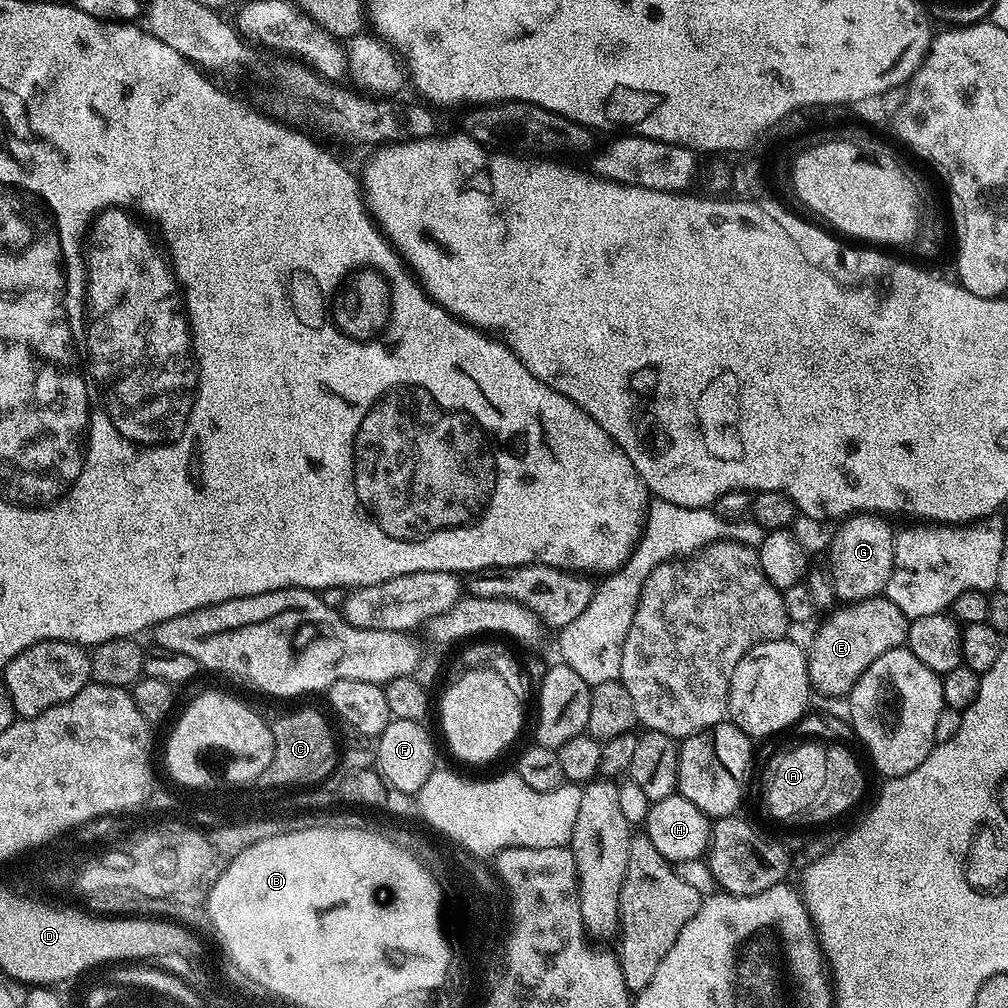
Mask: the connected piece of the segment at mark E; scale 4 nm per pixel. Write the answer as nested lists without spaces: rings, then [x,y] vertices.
[[[884,594],[879,596],[871,596],[865,600],[853,600],[851,602],[841,603],[839,606],[833,607],[831,611],[827,613],[823,618],[824,621],[819,621],[816,624],[816,633],[814,634],[813,644],[806,649],[806,655],[808,657],[808,678],[813,689],[816,688],[824,696],[840,696],[840,698],[847,697],[848,693],[851,692],[852,687],[858,682],[858,678],[862,678],[862,674],[870,666],[870,662],[874,662],[874,658],[882,658],[882,654],[886,654],[886,650],[894,650],[895,648],[903,648],[908,642],[908,625],[910,623],[906,614],[902,614],[894,602],[887,599]]]

